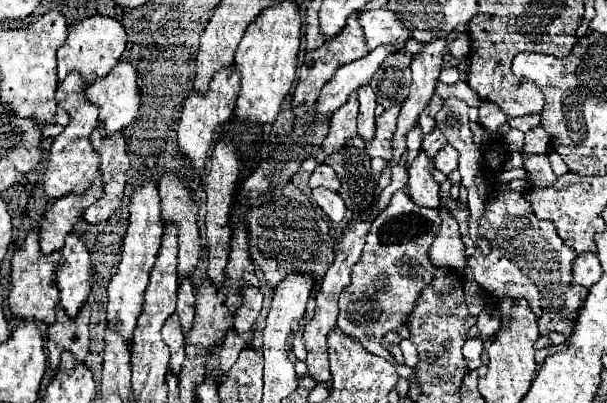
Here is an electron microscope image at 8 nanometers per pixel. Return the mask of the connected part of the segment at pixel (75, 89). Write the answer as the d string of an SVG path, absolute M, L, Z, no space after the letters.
M71 71L59 83L55 99L57 99L57 103L61 103L63 109L69 111L71 121L63 129L63 133L53 139L53 145L49 151L49 161L47 161L47 167L43 171L41 183L43 183L43 189L49 197L63 197L69 193L87 191L89 185L93 183L95 175L99 173L101 159L99 159L99 153L91 145L91 133L99 121L99 107L85 99L85 81L83 81L81 73L77 73L77 71Z

